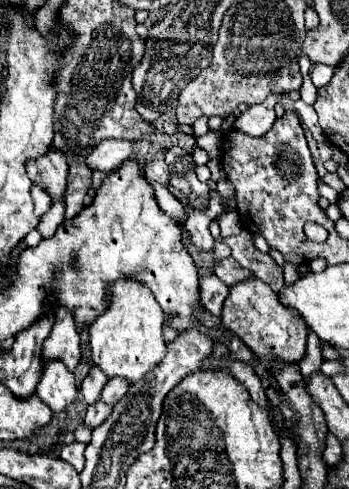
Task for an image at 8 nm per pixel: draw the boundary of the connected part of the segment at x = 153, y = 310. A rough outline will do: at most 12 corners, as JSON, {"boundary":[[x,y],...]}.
{"boundary":[[131,276],[107,288],[91,358],[141,380],[165,358],[165,312]]}

